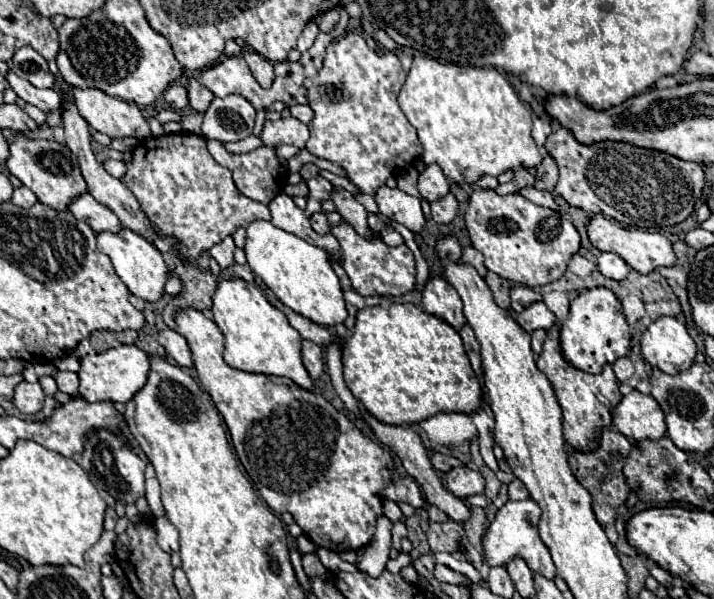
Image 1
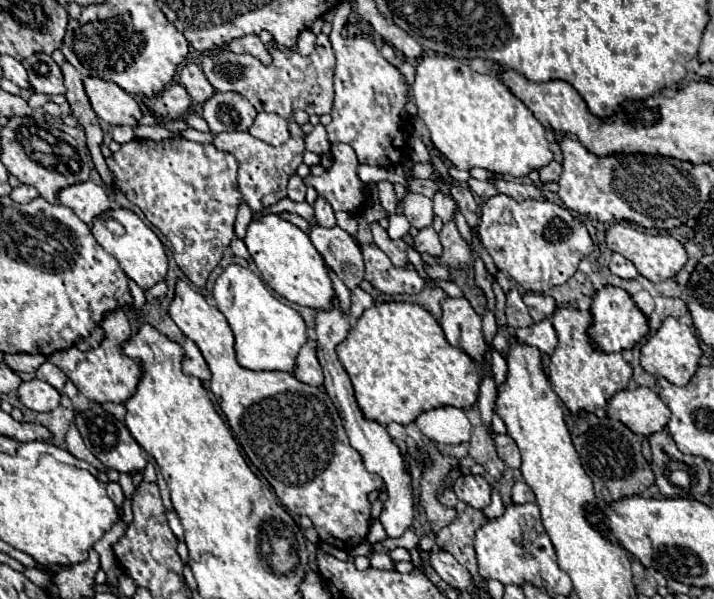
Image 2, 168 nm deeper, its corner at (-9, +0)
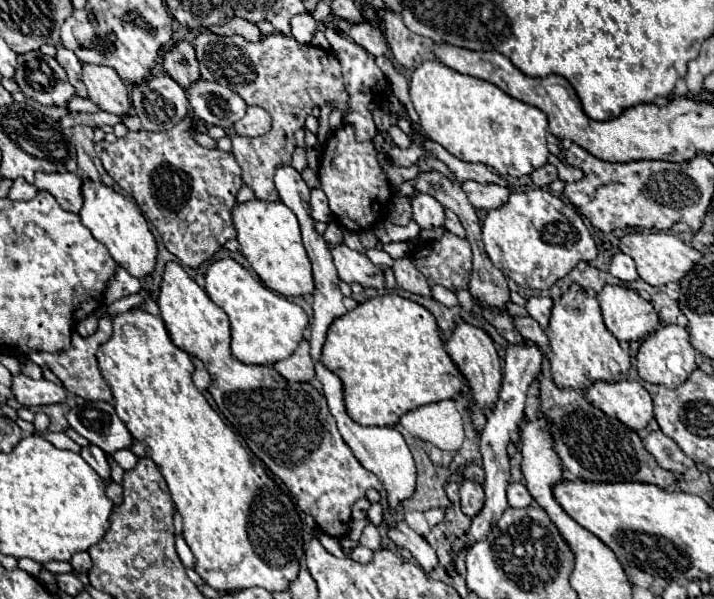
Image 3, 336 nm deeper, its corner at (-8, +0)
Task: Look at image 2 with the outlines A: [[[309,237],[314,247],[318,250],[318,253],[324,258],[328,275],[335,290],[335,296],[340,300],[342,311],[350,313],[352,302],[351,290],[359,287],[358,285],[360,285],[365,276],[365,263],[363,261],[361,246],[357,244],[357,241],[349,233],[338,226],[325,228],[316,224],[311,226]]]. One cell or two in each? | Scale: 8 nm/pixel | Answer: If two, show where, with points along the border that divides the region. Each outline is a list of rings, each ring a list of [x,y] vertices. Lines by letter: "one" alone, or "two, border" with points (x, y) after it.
A: two, border (325, 264), (332, 269), (350, 290)

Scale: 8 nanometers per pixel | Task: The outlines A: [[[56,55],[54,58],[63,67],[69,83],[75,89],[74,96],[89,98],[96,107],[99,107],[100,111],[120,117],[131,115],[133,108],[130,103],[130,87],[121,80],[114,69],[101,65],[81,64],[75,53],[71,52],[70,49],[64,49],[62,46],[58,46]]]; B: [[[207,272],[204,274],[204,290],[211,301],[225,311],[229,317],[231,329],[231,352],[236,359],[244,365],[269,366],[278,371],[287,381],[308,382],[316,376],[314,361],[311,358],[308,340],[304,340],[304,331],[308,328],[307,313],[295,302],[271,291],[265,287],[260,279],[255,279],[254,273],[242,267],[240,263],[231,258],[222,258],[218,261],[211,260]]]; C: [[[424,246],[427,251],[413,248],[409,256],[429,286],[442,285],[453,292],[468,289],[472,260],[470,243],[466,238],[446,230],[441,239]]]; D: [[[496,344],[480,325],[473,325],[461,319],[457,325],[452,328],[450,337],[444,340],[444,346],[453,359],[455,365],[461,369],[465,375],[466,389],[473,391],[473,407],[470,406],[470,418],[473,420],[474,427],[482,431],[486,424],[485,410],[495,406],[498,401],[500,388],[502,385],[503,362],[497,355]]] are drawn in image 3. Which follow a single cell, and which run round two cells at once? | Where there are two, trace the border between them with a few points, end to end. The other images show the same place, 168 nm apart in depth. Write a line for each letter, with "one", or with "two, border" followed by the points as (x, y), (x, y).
A: two, border (82, 64), (80, 78), (85, 85), (88, 97)
B: two, border (303, 340), (298, 343), (289, 356), (277, 360), (271, 365)
C: one
D: one

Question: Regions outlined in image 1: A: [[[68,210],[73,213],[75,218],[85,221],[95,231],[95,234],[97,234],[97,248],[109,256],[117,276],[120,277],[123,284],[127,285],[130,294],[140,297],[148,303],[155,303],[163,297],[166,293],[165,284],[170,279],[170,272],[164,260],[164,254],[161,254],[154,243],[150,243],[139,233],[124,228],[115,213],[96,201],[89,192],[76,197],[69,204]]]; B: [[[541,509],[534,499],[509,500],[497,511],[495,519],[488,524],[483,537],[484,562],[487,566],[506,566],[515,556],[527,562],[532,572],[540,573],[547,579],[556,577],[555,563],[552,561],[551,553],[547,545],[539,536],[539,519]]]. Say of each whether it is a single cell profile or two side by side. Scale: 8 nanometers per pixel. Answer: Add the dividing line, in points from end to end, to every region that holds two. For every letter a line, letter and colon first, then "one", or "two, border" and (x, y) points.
A: two, border (124, 228), (117, 233), (104, 231), (97, 234)
B: one

